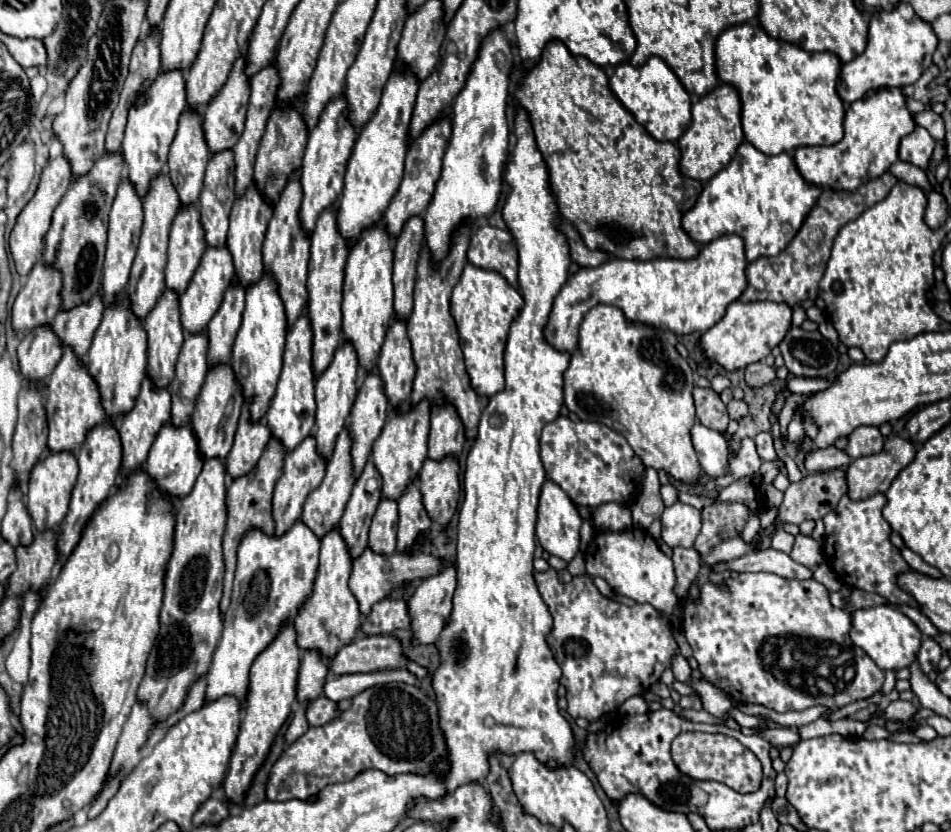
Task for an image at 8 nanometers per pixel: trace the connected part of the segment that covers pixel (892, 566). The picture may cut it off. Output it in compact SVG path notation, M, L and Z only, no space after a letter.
M877 493L863 501L851 501L845 495L841 503L823 519L827 537L823 543L825 561L829 563L829 567L833 567L843 585L851 589L879 593L883 599L887 599L889 605L909 605L917 609L919 605L913 595L897 585L897 575L909 571L911 567L901 557L899 549L893 547L889 541L891 527L881 515L885 503L887 497L883 493Z

